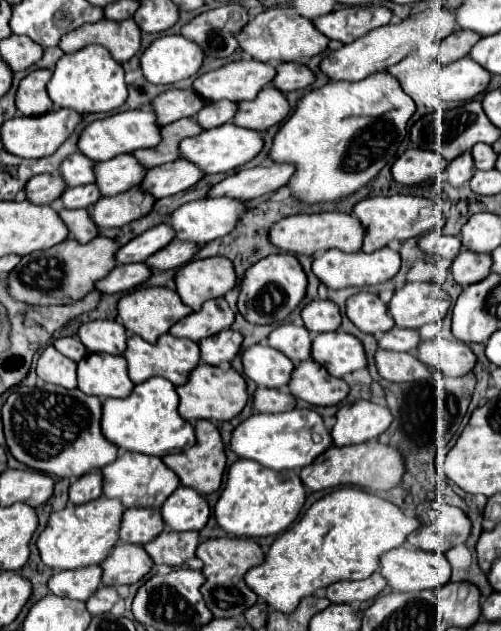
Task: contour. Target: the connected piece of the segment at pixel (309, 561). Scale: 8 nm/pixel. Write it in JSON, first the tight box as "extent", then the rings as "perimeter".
{"extent":[245,487,419,613],"perimeter":[[[341,487],[335,489],[333,493],[321,497],[315,501],[307,513],[285,533],[281,533],[265,561],[245,573],[245,583],[259,595],[263,597],[273,609],[281,613],[293,613],[297,609],[299,601],[307,595],[313,595],[315,589],[327,587],[331,583],[343,581],[343,579],[367,579],[371,573],[379,569],[379,557],[393,547],[401,547],[407,539],[409,533],[413,533],[419,527],[419,521],[413,517],[407,517],[397,505],[391,501],[385,501],[377,495],[371,495],[367,491],[361,491],[357,487]]]}

